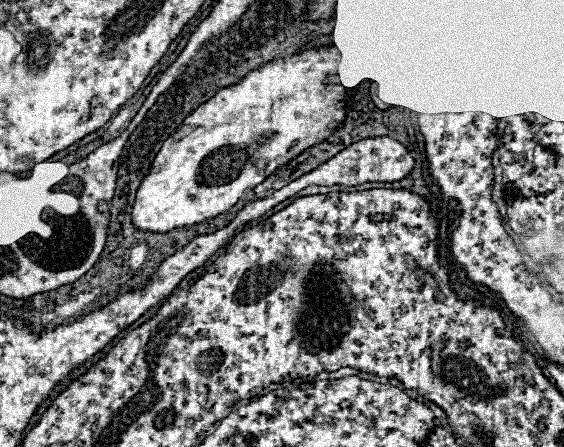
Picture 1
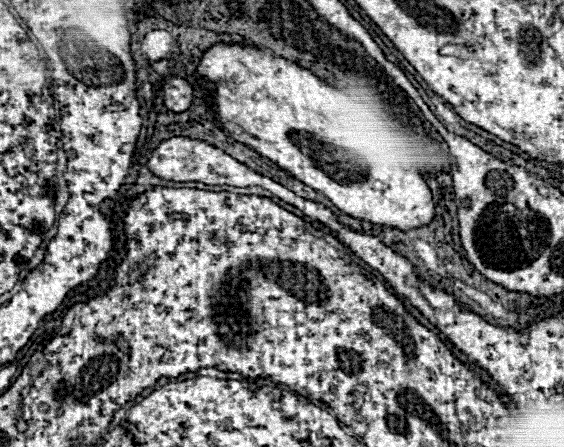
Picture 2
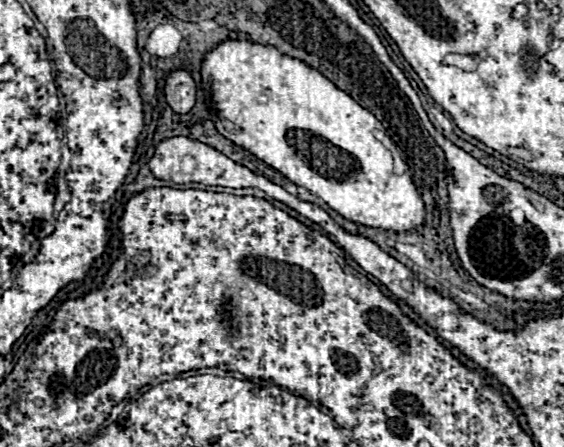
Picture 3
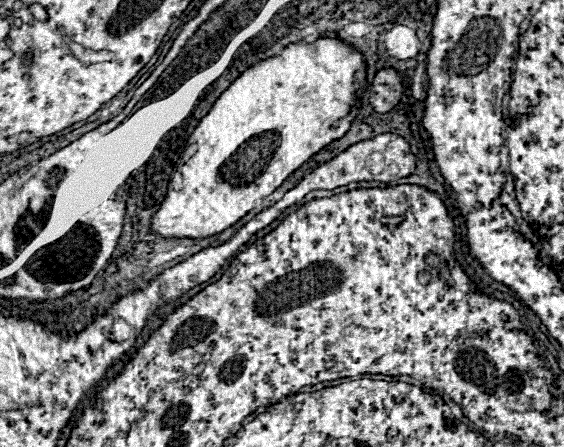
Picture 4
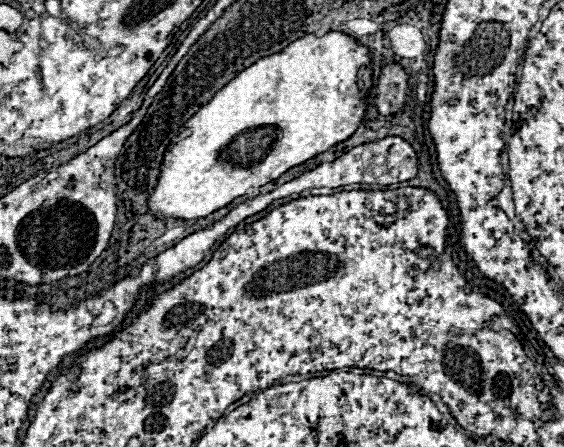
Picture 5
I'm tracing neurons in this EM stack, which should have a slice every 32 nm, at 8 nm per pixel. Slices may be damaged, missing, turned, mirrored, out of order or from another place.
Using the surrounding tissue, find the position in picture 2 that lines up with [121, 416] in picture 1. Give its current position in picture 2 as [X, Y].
[437, 421]

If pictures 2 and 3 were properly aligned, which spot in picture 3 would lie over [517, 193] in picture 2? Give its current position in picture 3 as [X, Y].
[514, 207]

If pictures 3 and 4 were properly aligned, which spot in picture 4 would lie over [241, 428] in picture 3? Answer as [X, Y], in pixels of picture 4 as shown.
[334, 434]

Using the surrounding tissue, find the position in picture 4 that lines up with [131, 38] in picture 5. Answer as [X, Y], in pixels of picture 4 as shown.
[120, 43]

